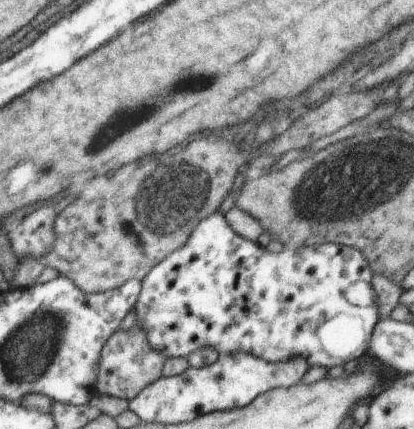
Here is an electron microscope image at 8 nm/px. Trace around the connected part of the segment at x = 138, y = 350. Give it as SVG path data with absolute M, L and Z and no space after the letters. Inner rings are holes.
M136 323L130 330L119 330L109 340L103 352L101 373L97 390L99 393L134 400L145 386L152 385L162 377L162 367L166 358L160 351L155 351L148 340L148 335Z

